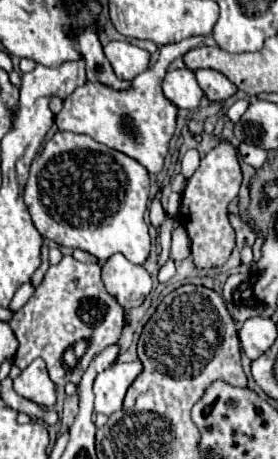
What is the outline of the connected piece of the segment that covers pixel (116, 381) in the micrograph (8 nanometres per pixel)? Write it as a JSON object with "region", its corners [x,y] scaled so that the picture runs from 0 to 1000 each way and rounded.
{"region":[[[406,791],[392,804],[349,817],[335,856],[342,856],[342,900],[399,904],[435,891],[457,843],[507,813],[507,791]]]}

